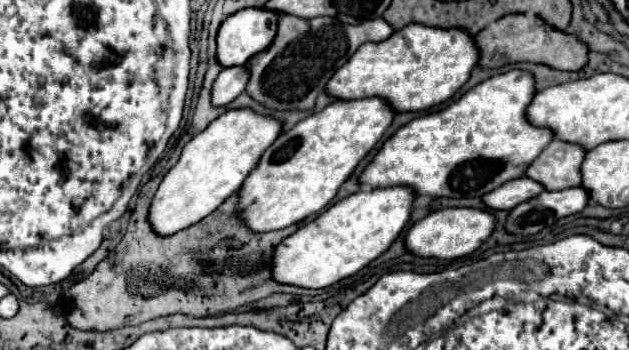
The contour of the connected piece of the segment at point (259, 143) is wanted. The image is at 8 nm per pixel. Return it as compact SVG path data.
M249 108L229 110L213 120L203 132L185 144L177 164L161 180L155 198L149 206L149 224L157 236L173 236L177 230L189 228L197 220L205 218L231 194L235 194L245 176L249 176L253 164L261 158L261 152L273 144L279 136L281 124L271 116L255 114Z

